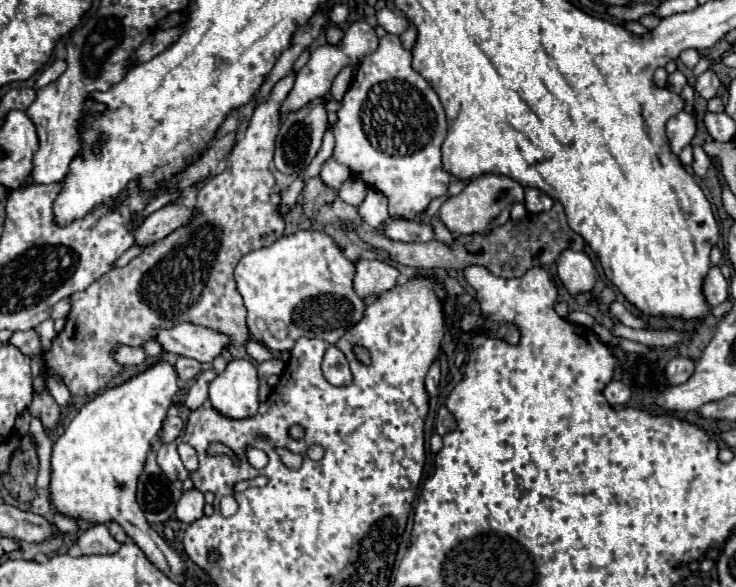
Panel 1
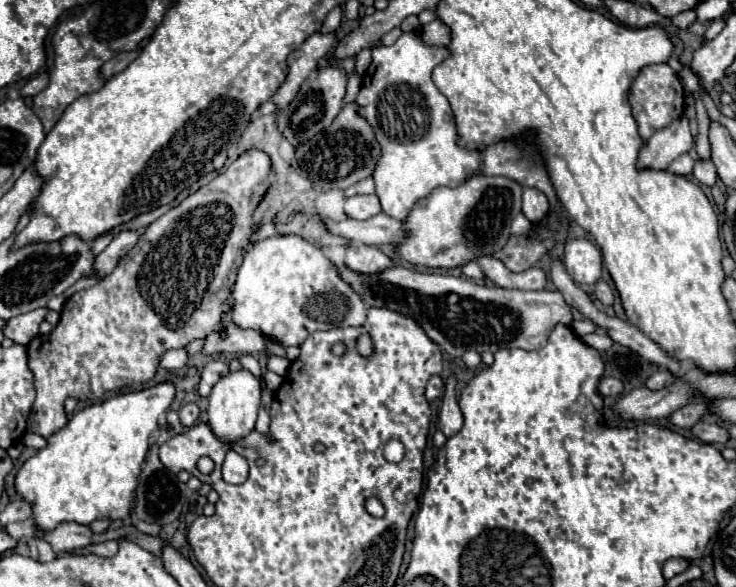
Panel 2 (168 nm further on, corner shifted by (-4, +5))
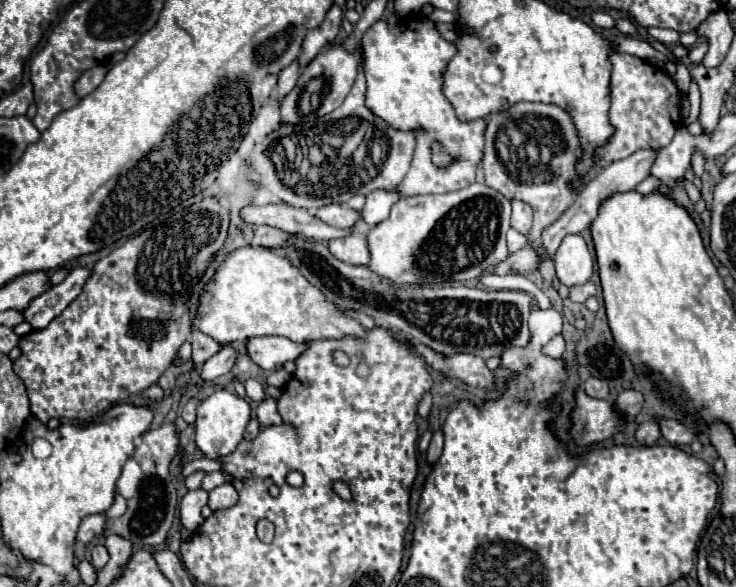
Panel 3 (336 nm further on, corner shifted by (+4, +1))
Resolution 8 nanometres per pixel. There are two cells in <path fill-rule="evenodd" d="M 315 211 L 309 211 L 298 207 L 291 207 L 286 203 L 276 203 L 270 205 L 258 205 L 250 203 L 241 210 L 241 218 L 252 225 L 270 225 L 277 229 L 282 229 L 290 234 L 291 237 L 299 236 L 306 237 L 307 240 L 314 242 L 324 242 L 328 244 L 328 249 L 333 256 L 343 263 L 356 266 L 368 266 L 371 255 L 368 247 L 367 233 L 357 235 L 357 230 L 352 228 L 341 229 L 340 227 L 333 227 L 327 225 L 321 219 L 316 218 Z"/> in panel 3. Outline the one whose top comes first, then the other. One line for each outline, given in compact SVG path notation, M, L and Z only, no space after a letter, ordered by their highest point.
M250 203L241 210L241 218L252 225L270 225L282 229L291 237L306 237L314 242L328 243L333 239L340 239L350 235L354 229L341 229L327 225L316 218L315 211L298 207L291 207L286 203L258 205Z
M354 230L350 235L333 239L327 244L333 256L348 265L368 266L369 260L371 260L365 232L363 235L357 235L357 230Z

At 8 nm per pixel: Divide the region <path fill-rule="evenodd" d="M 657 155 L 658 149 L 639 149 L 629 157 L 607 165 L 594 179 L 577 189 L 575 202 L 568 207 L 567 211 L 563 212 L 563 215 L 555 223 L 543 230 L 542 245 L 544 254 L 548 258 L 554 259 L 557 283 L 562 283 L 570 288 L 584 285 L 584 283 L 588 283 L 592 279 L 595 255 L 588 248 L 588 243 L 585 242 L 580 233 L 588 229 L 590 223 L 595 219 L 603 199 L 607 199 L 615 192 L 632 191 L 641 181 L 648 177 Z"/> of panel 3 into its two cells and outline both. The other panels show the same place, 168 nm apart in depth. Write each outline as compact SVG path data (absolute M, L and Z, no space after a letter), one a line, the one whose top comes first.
M639 149L632 155L629 155L629 157L607 165L594 179L586 182L584 186L579 187L576 191L575 202L568 207L567 211L563 212L563 215L555 223L552 223L543 230L542 245L544 247L544 254L548 258L552 258L555 256L555 252L564 237L572 234L580 234L582 231L588 229L590 223L595 219L599 205L603 202L603 199L607 199L607 197L613 195L615 192L634 190L651 173L652 164L655 163L657 155L658 149Z
M581 234L567 235L559 244L554 259L557 283L568 288L588 283L594 273L595 255Z

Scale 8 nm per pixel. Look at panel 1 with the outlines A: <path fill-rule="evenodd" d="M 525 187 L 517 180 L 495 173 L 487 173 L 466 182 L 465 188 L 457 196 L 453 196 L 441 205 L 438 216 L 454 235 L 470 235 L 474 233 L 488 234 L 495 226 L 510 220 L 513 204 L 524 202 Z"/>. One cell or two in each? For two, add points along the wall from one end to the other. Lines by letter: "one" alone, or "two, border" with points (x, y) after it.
A: one

